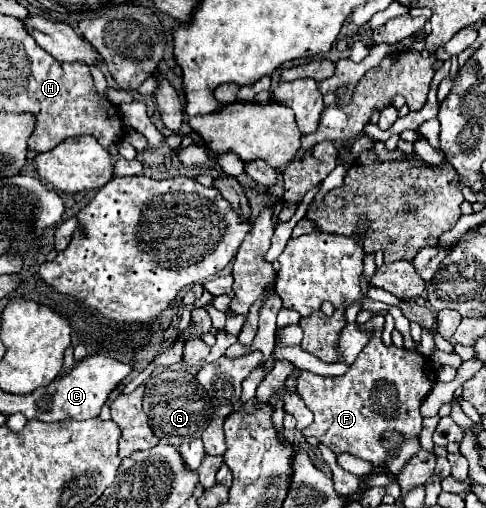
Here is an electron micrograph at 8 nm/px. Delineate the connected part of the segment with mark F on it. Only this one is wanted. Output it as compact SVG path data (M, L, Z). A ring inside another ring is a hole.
M382 315L372 317L360 327L364 331L372 331L372 339L346 375L320 377L312 375L310 371L300 371L298 393L302 395L306 407L314 413L312 425L304 429L302 435L316 437L322 445L330 447L334 455L350 453L358 459L370 461L372 465L386 463L392 473L398 473L400 467L404 467L404 463L420 449L420 405L434 383L432 361L418 351L386 347L380 339L380 333L384 329ZM390 429L400 431L406 437L406 443L398 449L396 457L388 457L388 451L384 451L382 447L382 433Z

